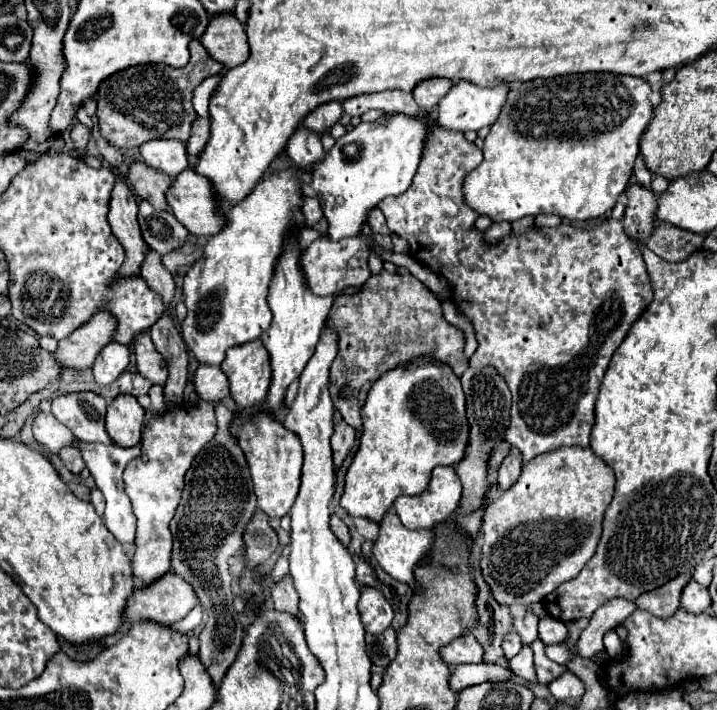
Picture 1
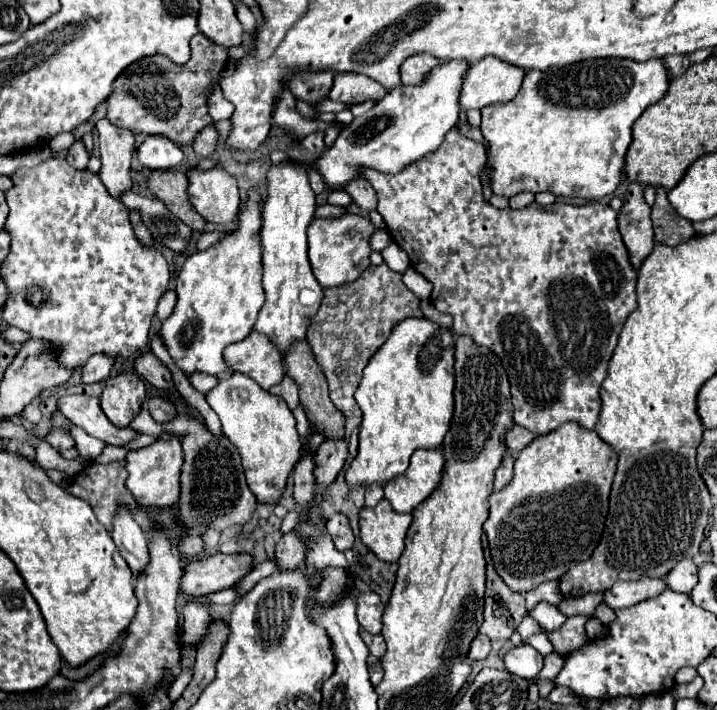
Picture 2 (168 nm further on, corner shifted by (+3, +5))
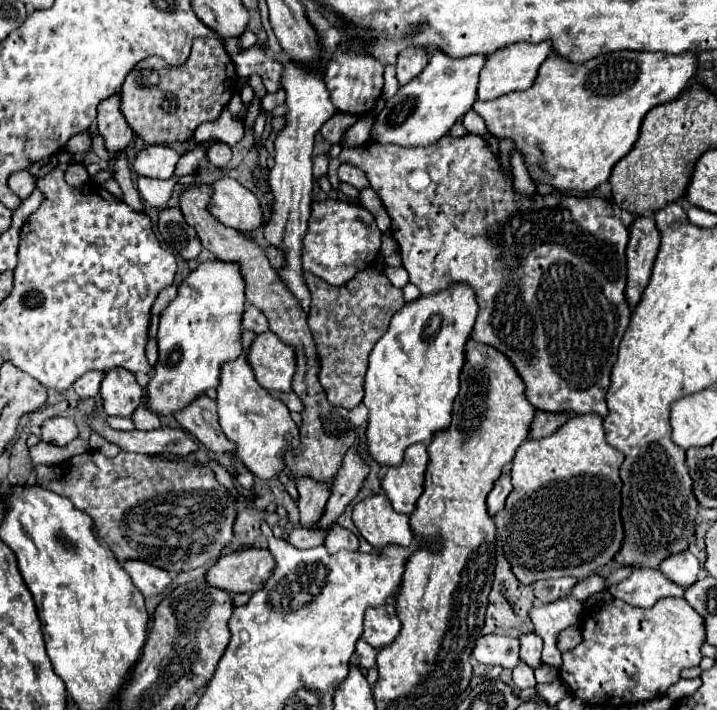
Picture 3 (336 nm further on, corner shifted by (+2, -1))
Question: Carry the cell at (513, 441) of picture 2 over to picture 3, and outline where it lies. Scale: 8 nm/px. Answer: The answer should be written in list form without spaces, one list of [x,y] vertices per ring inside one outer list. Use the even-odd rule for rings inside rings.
[[[544,410],[536,412],[536,418],[530,426],[530,438],[536,440],[536,438],[554,434],[554,430],[558,430],[568,418],[570,418],[570,414],[546,414]]]

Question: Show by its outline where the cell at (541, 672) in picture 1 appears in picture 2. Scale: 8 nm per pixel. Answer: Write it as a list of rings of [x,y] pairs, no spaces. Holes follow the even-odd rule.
[[[517,646],[505,654],[503,664],[505,664],[507,672],[511,672],[519,678],[533,680],[539,676],[539,672],[543,668],[543,656],[531,646]]]

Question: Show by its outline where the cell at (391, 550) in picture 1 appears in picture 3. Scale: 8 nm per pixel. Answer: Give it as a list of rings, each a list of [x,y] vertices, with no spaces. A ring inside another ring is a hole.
[[[372,494],[360,500],[352,512],[354,526],[358,532],[374,546],[382,548],[386,544],[408,546],[414,538],[410,528],[410,516],[392,510],[390,500],[384,494]]]

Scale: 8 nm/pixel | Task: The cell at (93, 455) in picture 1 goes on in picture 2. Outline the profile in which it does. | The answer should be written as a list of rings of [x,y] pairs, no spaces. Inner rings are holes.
[[[121,504],[121,512],[113,518],[113,532],[111,532],[121,556],[127,560],[129,568],[139,574],[149,562],[147,550],[147,534],[141,526],[133,520],[133,514],[125,504]]]

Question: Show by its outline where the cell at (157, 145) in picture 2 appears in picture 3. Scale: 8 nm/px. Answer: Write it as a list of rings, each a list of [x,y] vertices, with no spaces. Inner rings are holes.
[[[152,144],[136,154],[134,170],[138,172],[138,176],[144,178],[168,180],[174,174],[176,164],[178,164],[178,152],[174,152],[170,146]]]

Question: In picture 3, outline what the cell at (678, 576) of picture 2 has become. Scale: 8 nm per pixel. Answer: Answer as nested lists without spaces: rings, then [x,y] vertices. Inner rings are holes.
[[[684,550],[682,554],[674,554],[672,558],[664,558],[662,566],[660,566],[660,572],[666,578],[670,578],[672,582],[676,582],[684,588],[688,588],[696,582],[698,570],[700,570],[698,558],[694,554],[690,554],[688,550]]]

